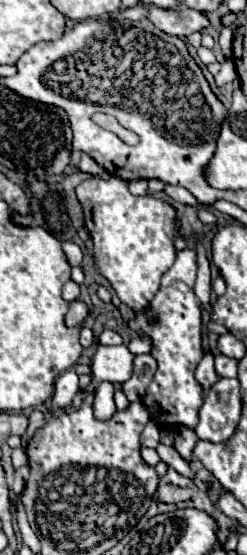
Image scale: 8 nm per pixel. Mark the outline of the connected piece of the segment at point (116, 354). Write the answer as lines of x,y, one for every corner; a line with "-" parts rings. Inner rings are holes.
99,345
91,363
91,371
93,371
93,377
89,387
79,390
71,405
67,405
65,409
57,409
55,417
61,413
79,409
85,393
93,391
101,381
109,381
113,385
125,383
133,373
133,353
127,349
127,345
119,345
119,347

